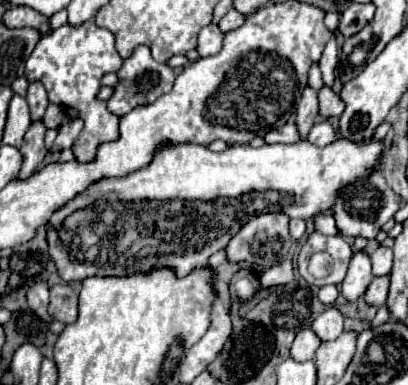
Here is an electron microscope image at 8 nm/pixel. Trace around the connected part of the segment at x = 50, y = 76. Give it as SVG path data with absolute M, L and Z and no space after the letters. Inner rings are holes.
M92 20L82 22L80 26L64 24L58 30L42 36L34 52L25 62L24 75L30 82L40 80L48 92L50 102L62 108L78 108L80 118L84 118L84 130L74 142L74 156L80 162L94 160L96 148L102 142L118 138L118 116L106 110L106 102L98 100L100 78L106 72L116 72L122 66L122 58L114 48L114 34L94 26Z

